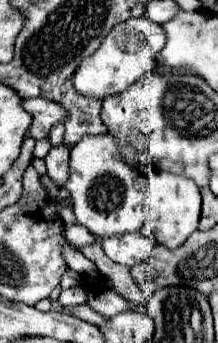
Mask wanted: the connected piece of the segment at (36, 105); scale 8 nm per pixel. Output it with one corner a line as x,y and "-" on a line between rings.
34,97
34,99
24,99
22,103
26,107
26,111
32,113
34,121
32,121
32,127
30,127
30,137
34,139
48,139
50,135
50,129
56,125
56,123
64,123
68,119
68,113
66,109
62,109
58,103
50,101
50,99
40,99
40,97

